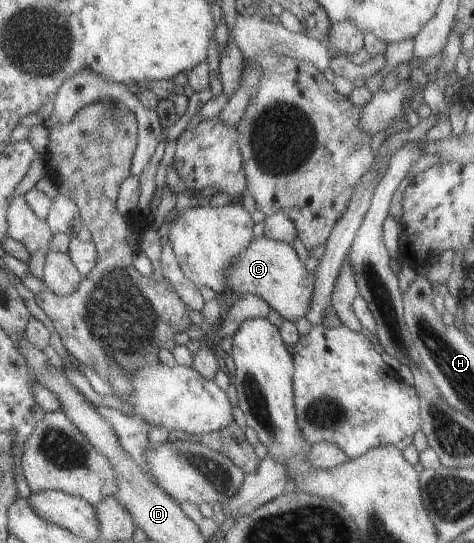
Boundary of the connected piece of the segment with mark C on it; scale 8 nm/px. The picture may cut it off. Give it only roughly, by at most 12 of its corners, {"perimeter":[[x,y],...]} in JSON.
{"perimeter":[[259,236],[229,264],[225,290],[295,322],[313,273],[290,244]]}

